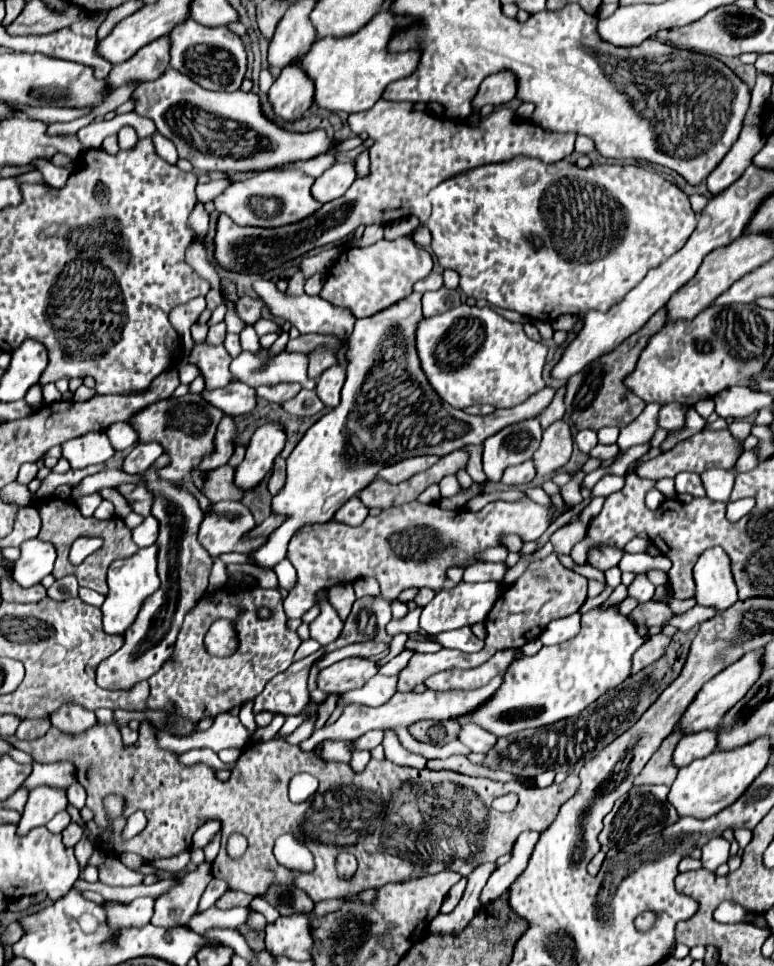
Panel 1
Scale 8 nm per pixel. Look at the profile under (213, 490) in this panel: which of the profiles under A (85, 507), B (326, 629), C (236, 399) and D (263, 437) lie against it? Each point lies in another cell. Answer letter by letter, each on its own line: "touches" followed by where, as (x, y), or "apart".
A: apart
B: apart
C: apart
D: touches (235, 482)

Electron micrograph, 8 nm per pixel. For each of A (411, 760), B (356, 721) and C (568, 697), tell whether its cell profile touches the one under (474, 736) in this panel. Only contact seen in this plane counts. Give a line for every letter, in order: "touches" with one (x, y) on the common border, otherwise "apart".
A: apart
B: touches (464, 744)
C: touches (481, 727)

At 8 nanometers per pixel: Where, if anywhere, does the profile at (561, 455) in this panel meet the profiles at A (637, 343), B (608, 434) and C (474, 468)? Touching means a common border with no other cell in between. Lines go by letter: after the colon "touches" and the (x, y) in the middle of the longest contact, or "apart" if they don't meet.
A: touches (569, 423)
B: apart
C: apart

